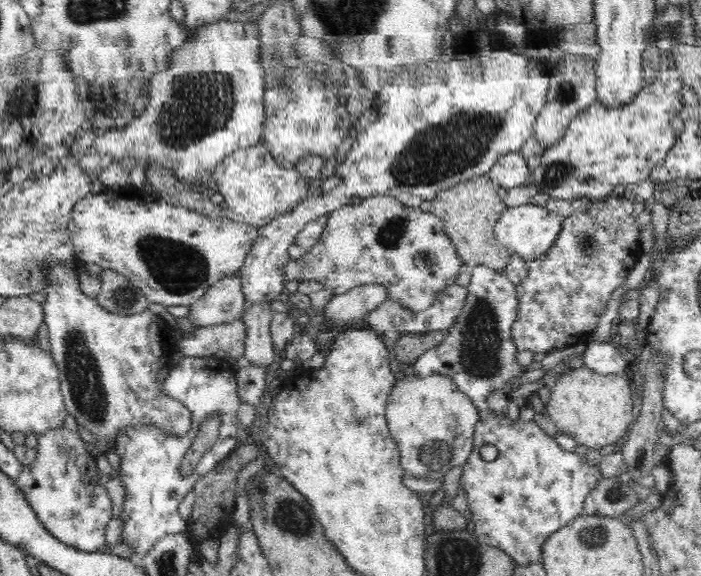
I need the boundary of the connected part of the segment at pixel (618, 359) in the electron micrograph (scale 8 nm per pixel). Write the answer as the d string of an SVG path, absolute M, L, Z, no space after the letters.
M605 340L603 343L590 343L583 354L585 366L600 375L621 374L629 368L631 361L621 347Z

